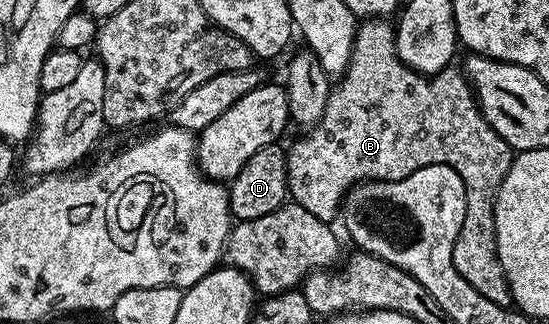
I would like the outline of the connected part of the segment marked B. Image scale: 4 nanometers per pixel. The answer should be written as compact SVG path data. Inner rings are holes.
M386 18L365 19L356 26L351 60L341 78L332 86L323 120L287 151L290 198L309 209L313 217L331 221L334 215L336 218L347 192L358 183L370 183L373 179L397 181L425 165L449 165L461 173L467 198L465 221L453 245L453 265L457 265L457 273L461 273L461 277L465 277L481 297L489 297L489 301L502 307L511 307L509 281L503 276L501 257L497 257L495 224L495 198L501 181L505 181L509 173L513 158L511 146L491 128L489 121L485 121L466 74L460 68L458 71L458 66L446 67L432 76L419 74L401 61L395 44L395 27L387 23L390 22Z

